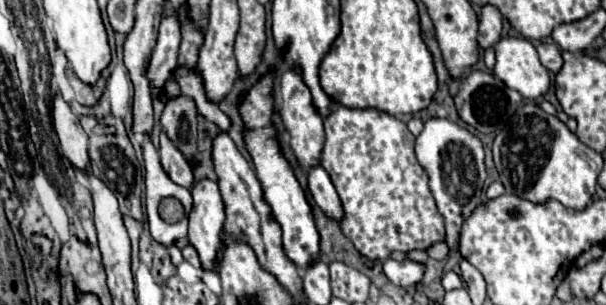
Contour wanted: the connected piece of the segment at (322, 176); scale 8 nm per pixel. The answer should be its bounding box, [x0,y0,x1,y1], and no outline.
[309,166,341,220]

